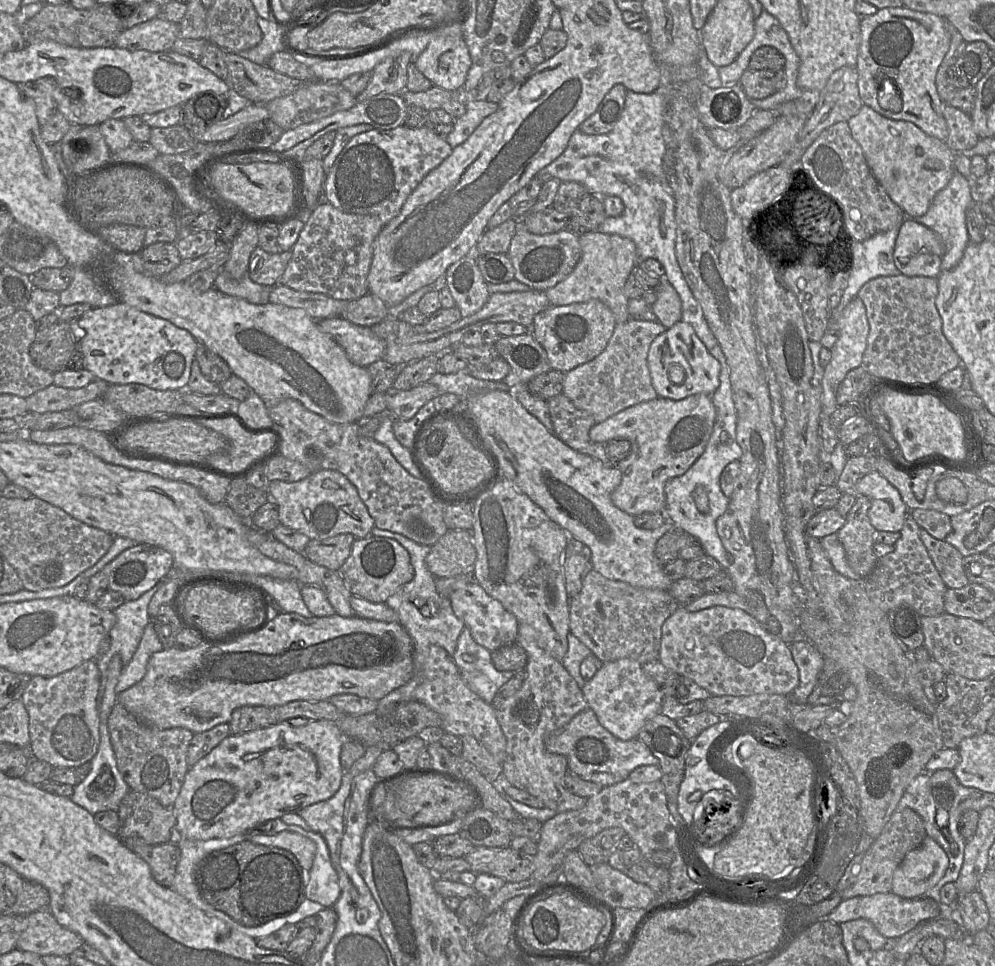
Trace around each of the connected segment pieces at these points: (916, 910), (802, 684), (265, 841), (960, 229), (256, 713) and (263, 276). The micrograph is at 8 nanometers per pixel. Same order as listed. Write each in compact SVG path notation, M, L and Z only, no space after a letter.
M893 892L877 893L871 896L856 896L842 900L827 919L841 924L844 922L864 918L876 927L876 929L886 938L899 938L908 931L914 929L919 924L924 924L930 920L940 917L942 913L941 903L929 897L919 897L913 899L902 898Z
M806 638L795 640L789 648L799 672L799 684L790 699L797 703L807 703L823 668L824 658Z
M254 827L239 834L247 834L247 840L250 840L255 844L274 846L290 851L297 858L302 868L305 871L309 871L308 874L310 873L317 850L317 846L312 839L290 831L283 831L278 834L255 834L249 836L251 830L255 830Z
M955 170L947 186L933 198L928 211L921 217L912 218L919 224L934 231L945 247L945 254L941 261L941 271L948 271L958 265L969 243L966 226L966 211L973 202L970 193L970 181Z
M242 706L233 711L229 725L231 735L239 735L277 723L275 707Z
M257 246L250 256L247 275L260 285L275 286L291 257L291 250L270 254Z

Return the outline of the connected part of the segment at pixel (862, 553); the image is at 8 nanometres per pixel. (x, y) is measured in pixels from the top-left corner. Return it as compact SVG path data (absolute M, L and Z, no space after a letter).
M863 495L856 496L856 502L846 516L846 522L836 533L842 544L851 569L862 579L874 570L878 558L873 553L876 532L868 517L870 500Z

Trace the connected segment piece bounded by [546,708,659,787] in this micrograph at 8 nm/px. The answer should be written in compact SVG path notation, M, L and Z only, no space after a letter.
M590 708L578 713L564 728L550 735L546 739L546 749L550 753L565 756L570 772L574 772L582 779L592 781L603 787L628 779L630 773L639 766L659 766L659 760L643 741L638 738L628 741L618 739L599 723L596 714Z

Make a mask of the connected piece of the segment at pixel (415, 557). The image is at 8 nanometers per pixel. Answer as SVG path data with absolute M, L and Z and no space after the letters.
M376 526L372 528L371 535L376 537L392 538L398 541L408 551L411 564L415 571L414 578L403 585L385 602L388 607L397 613L399 618L398 622L405 628L414 643L413 677L406 684L395 689L378 701L378 708L375 711L379 714L386 714L394 705L414 700L413 692L417 685L421 682L421 665L427 658L432 645L438 645L444 648L449 655L453 656L457 647L458 638L463 631L465 624L454 614L450 600L439 595L436 590L436 577L434 577L427 569L425 561L427 555L431 551L430 546L418 544L401 534L379 529Z

